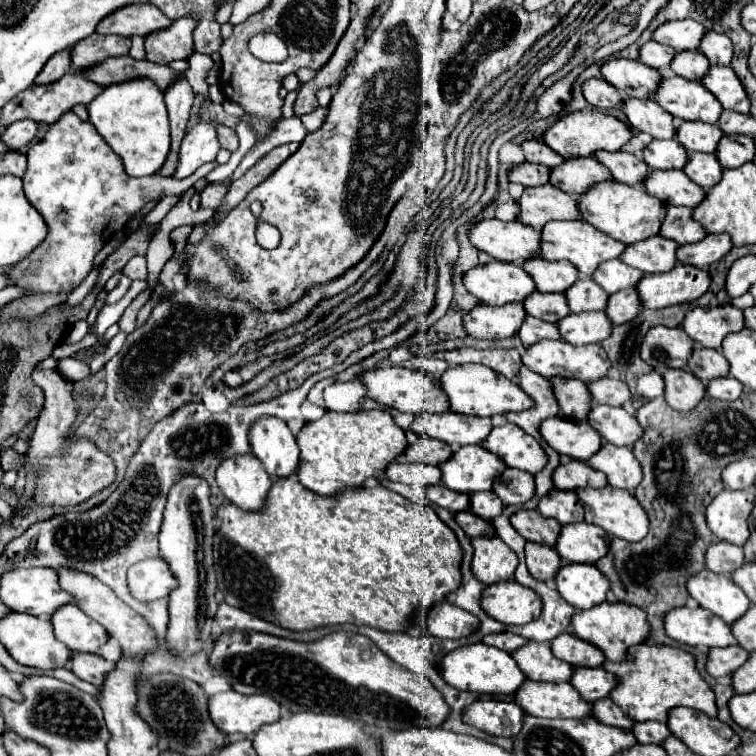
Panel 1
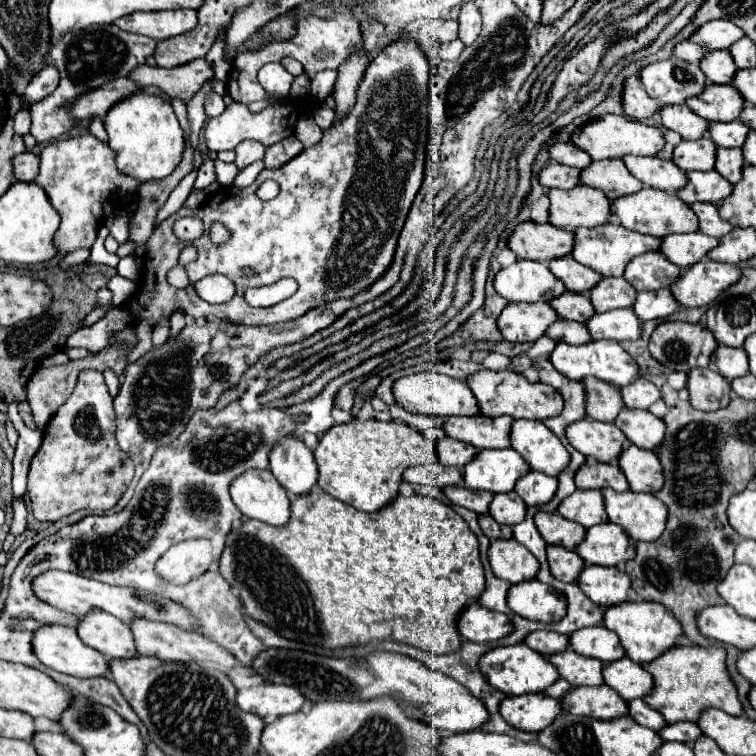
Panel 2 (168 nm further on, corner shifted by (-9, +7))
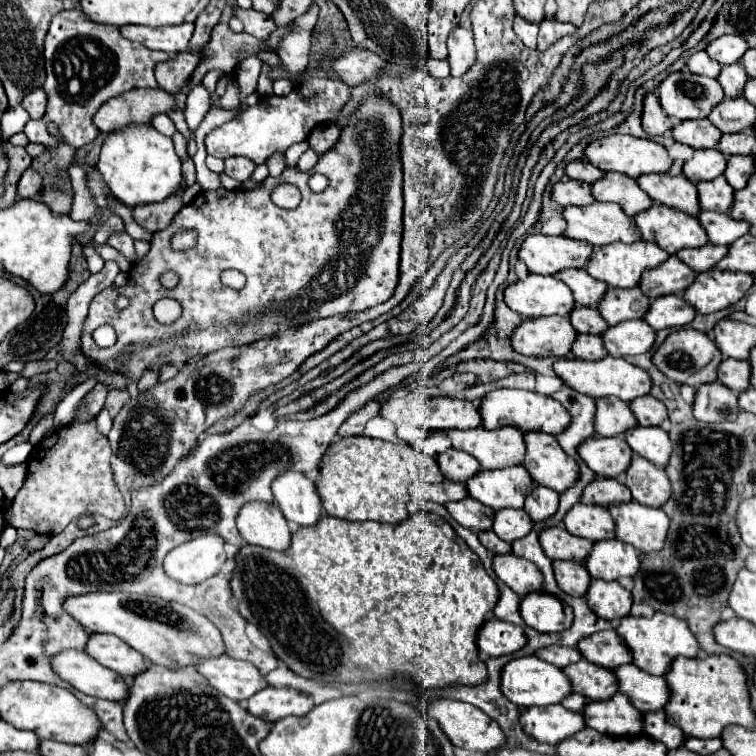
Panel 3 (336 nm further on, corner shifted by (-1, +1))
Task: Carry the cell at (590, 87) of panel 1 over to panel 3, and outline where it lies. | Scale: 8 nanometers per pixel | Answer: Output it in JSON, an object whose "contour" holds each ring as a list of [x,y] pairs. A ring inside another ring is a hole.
{"contour":[[[648,93],[644,99],[644,113],[642,113],[642,127],[648,135],[664,135],[666,131],[672,131],[674,121],[664,115],[664,109],[660,107],[660,101],[656,99],[656,93]]]}

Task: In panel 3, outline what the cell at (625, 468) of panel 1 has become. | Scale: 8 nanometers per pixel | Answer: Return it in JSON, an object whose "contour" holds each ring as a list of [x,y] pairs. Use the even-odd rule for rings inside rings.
{"contour":[[[638,455],[632,459],[632,465],[624,475],[624,485],[632,491],[634,501],[648,507],[664,507],[672,497],[672,485],[666,471]]]}

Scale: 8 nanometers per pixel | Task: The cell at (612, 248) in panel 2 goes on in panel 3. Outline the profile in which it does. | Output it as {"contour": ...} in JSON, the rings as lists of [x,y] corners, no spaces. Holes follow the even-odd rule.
{"contour":[[[636,241],[632,245],[626,245],[626,243],[610,243],[610,245],[596,247],[594,249],[592,259],[586,263],[586,271],[594,279],[606,281],[610,287],[628,289],[628,287],[638,287],[638,283],[642,279],[642,273],[648,271],[648,269],[652,269],[652,267],[658,267],[668,257],[670,255],[664,249],[660,249],[656,243],[650,243],[650,241]]]}

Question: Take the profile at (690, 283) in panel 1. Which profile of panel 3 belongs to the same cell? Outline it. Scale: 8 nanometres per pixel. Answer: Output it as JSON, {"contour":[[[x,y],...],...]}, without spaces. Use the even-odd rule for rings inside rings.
{"contour":[[[710,269],[696,275],[694,283],[684,291],[684,299],[698,313],[716,313],[738,303],[754,285],[754,275]]]}

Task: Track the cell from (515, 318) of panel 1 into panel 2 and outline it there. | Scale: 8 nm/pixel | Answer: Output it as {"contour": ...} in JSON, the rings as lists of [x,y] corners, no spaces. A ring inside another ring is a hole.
{"contour":[[[508,303],[496,325],[504,339],[514,343],[536,341],[544,335],[550,323],[560,319],[548,303]]]}

